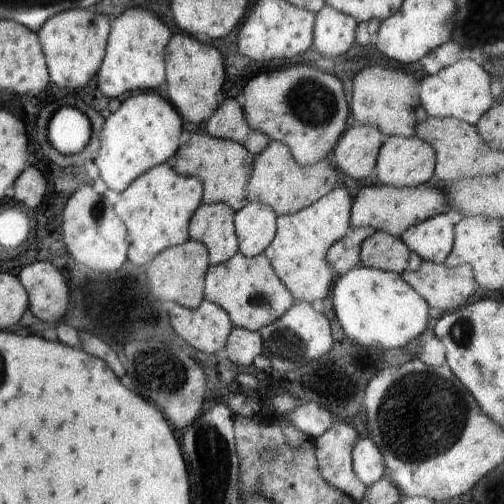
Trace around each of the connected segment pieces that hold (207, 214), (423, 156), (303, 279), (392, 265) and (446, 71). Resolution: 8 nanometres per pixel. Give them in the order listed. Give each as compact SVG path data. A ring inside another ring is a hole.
M202 203L190 218L190 239L206 246L212 266L224 264L239 251L234 215L228 204Z
M387 137L375 166L379 180L386 186L414 188L434 177L436 151L420 137Z
M334 187L326 196L294 214L277 216L274 240L264 250L274 272L293 294L293 298L319 306L332 288L334 271L328 264L327 252L332 244L344 238L351 230L353 201L346 187Z
M374 231L362 242L359 258L365 267L398 274L418 270L423 261L402 242L401 237L380 231Z
M462 59L448 68L442 68L438 74L426 75L418 82L419 97L422 108L432 118L454 117L476 126L485 112L492 106L492 99L496 92L496 86L491 83L490 76L484 68L473 59Z

